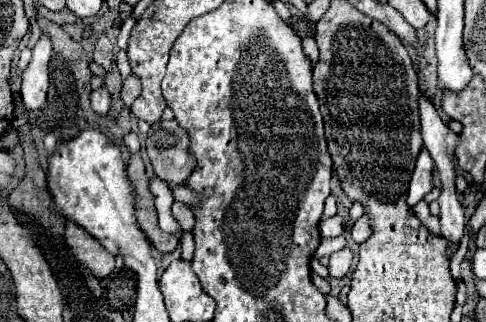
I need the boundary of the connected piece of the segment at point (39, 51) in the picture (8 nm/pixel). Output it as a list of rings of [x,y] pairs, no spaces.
[[[44,33],[36,47],[32,49],[32,61],[22,77],[22,101],[28,109],[38,109],[46,101],[46,89],[48,89],[48,61],[52,55],[52,43],[48,35]]]

